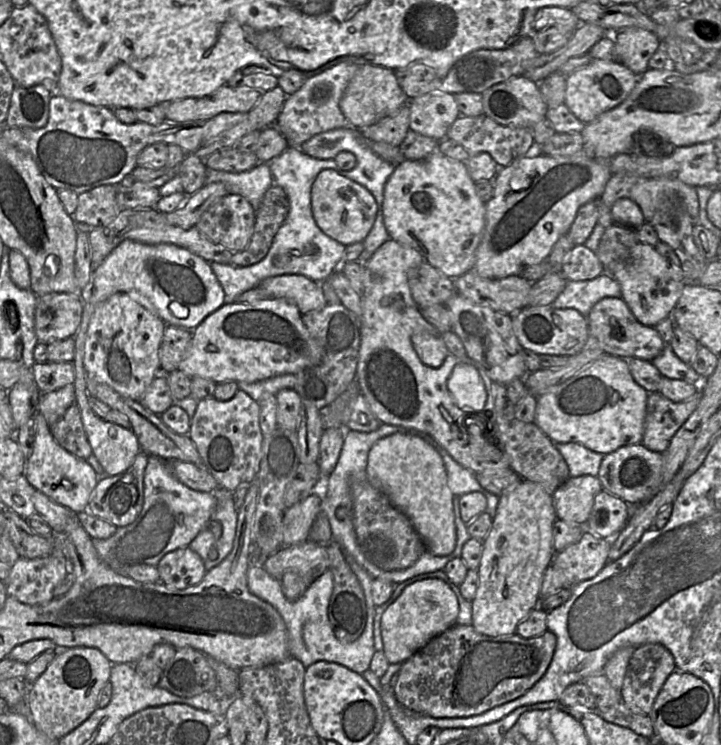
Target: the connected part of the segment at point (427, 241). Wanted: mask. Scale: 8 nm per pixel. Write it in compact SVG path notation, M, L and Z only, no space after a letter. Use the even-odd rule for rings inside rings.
M436 152L422 160L406 159L404 162L398 164L384 187L383 217L384 225L390 239L416 249L423 255L424 261L440 270L449 278L456 279L474 268L476 262L476 252L485 228L486 203L484 203L476 193L475 182L471 179L468 173L466 162L451 159L440 154L439 152Z

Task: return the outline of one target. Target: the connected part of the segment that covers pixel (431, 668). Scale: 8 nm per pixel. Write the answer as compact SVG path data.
M455 624L431 639L402 663L393 693L403 707L433 718L457 718L482 714L519 698L532 688L548 669L555 647L556 637L549 630L532 638L524 638L517 633L491 637L478 633L472 625Z

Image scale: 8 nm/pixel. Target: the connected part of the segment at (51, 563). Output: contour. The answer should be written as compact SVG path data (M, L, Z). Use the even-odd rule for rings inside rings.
M59 552L34 559L19 557L3 582L8 595L21 603L45 604L54 598L54 589L68 571L67 560Z

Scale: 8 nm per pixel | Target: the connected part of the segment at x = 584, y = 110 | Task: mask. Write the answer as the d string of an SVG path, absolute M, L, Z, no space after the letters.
M592 59L584 67L566 75L565 105L583 123L594 121L604 112L621 104L635 87L638 76L619 60Z

